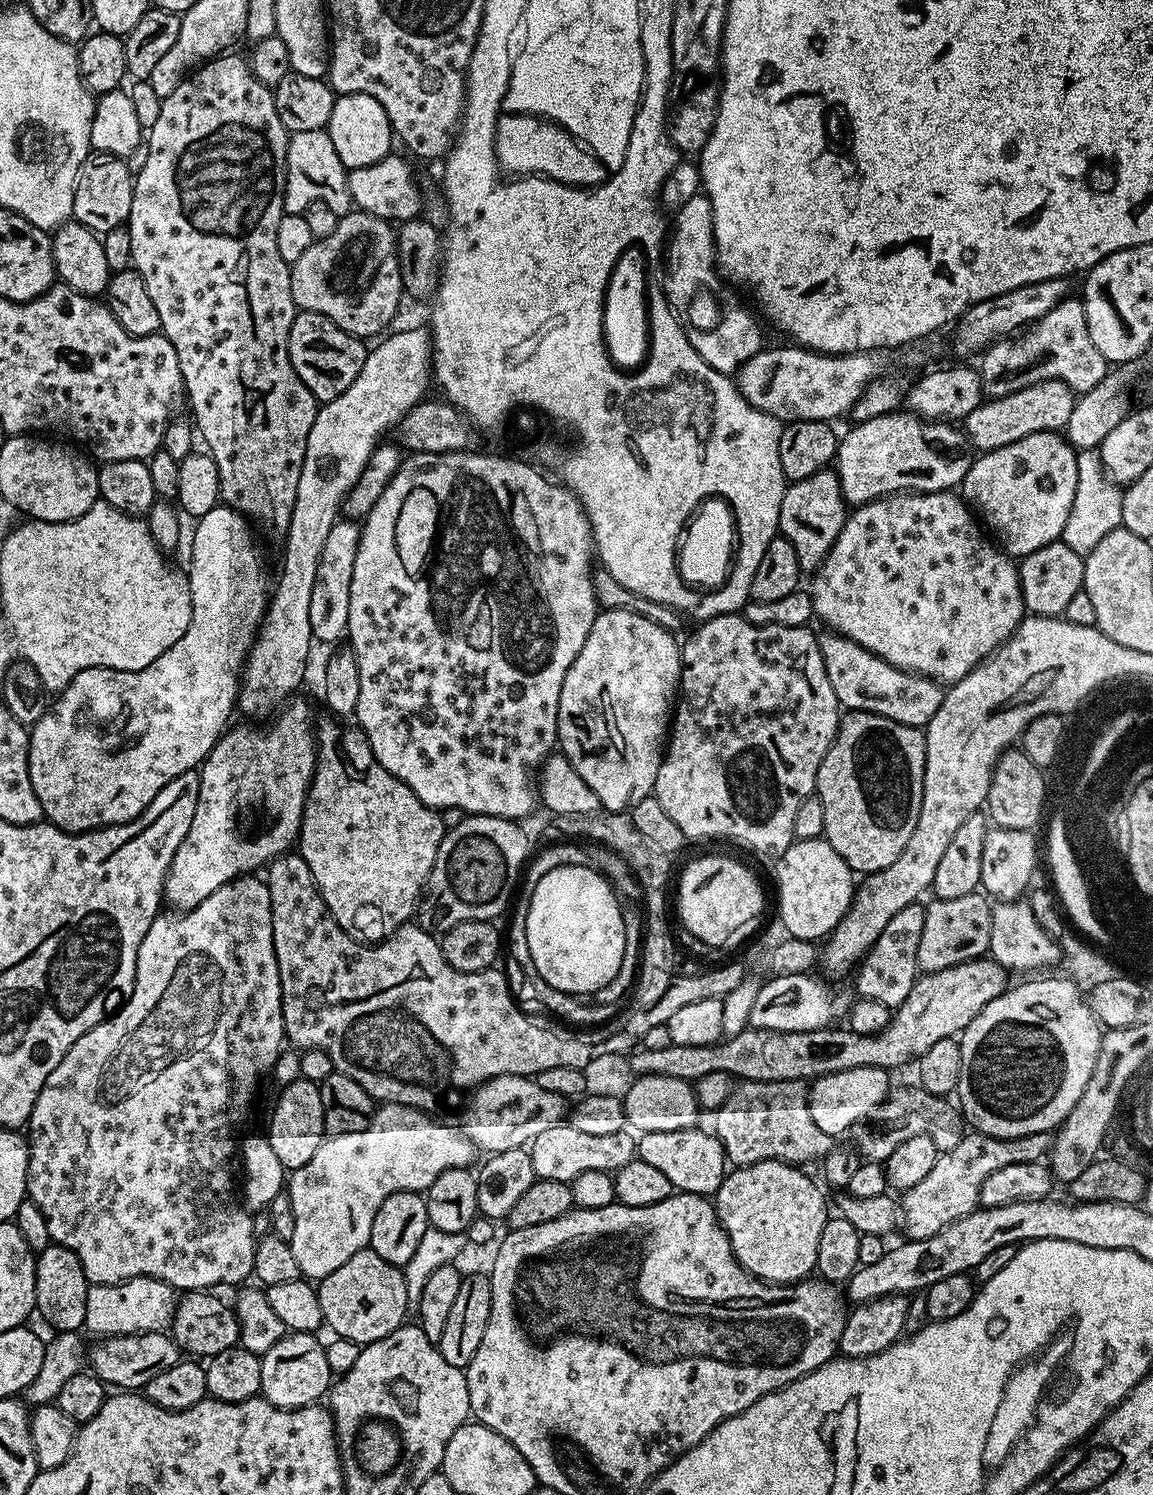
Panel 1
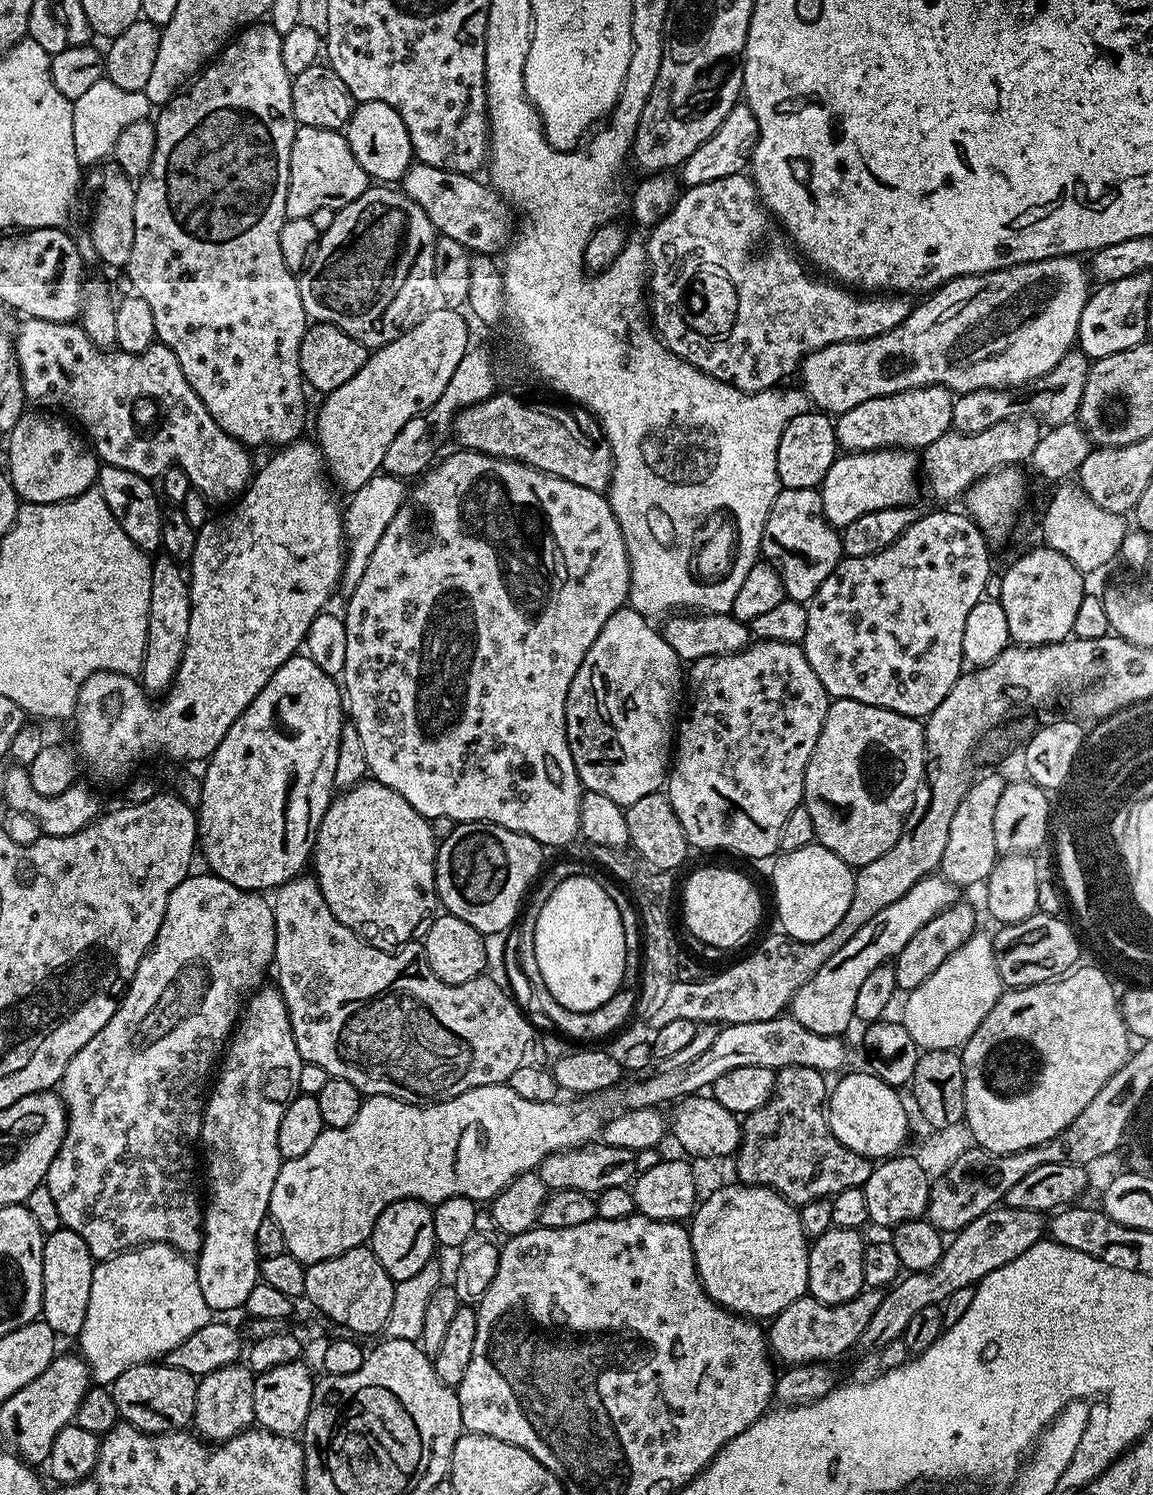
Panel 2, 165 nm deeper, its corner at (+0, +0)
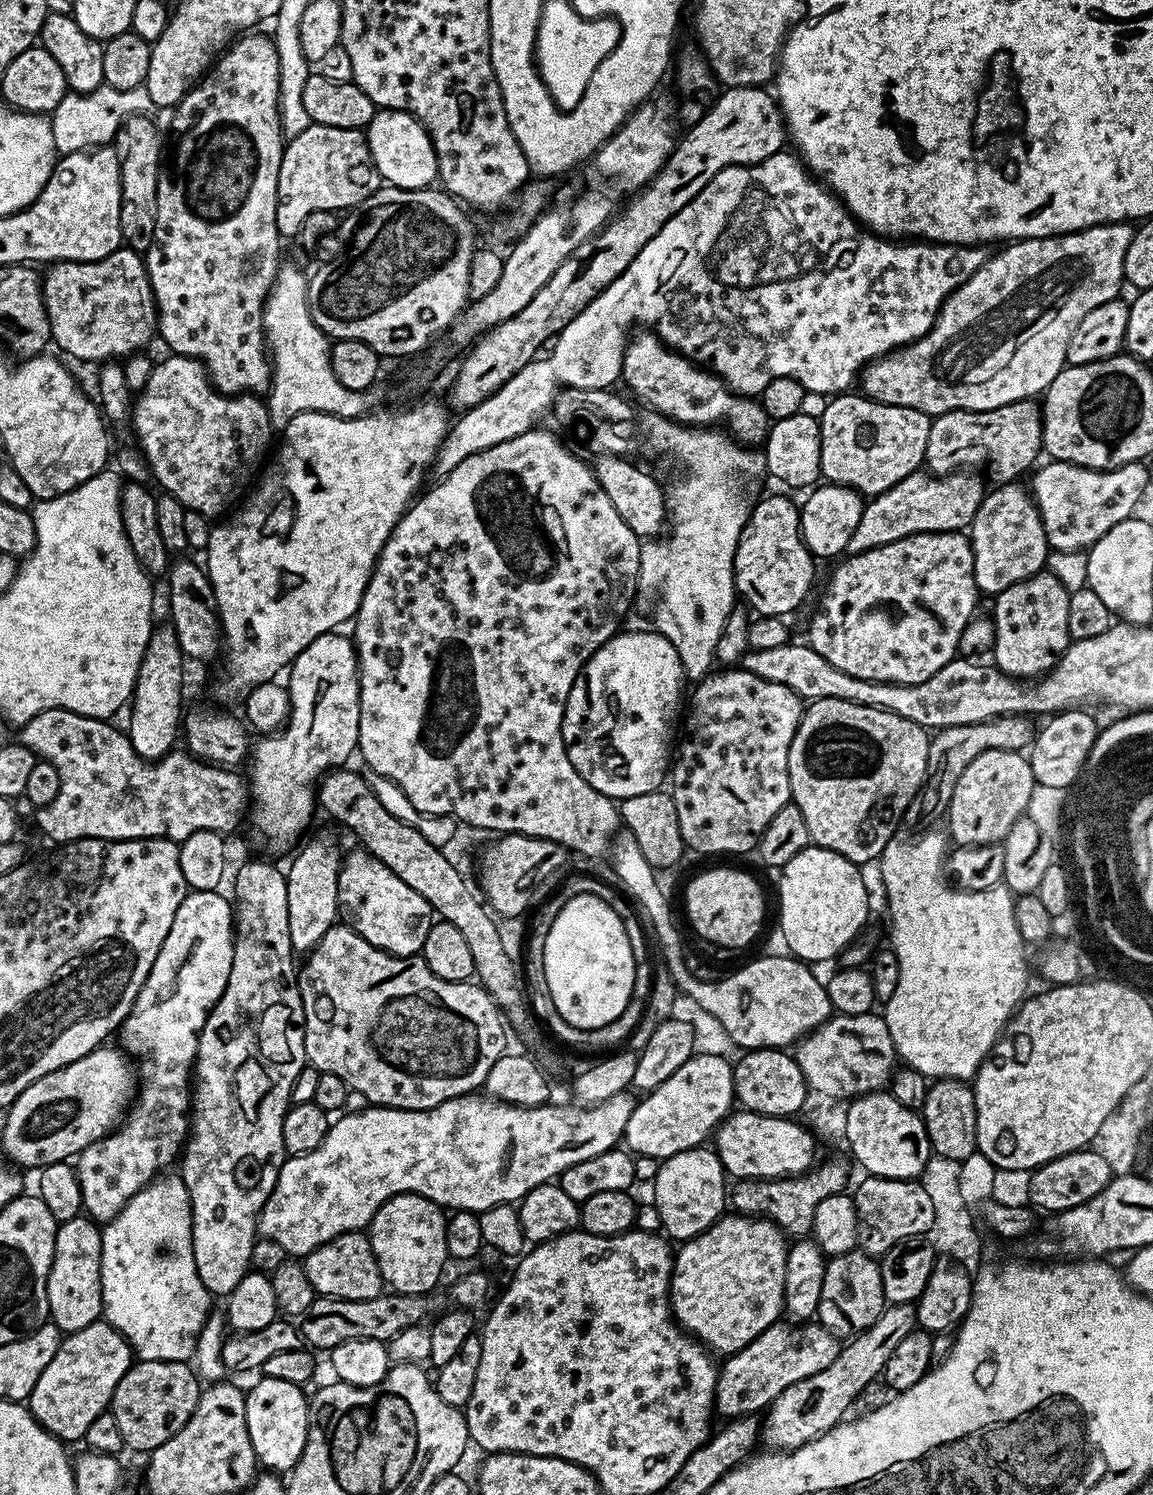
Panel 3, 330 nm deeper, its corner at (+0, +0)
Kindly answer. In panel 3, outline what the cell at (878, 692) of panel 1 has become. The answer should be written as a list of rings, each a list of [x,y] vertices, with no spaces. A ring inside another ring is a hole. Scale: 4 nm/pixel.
[[[963,531],[907,536],[840,562],[820,596],[820,605],[808,624],[806,636],[807,643],[822,654],[830,666],[838,666],[838,670],[870,682],[917,684],[926,682],[926,678],[938,674],[942,666],[957,659],[960,639],[972,620],[978,599],[972,541]]]

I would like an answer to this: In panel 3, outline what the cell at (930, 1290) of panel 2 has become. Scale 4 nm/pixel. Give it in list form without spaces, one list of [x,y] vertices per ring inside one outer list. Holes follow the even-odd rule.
[[[888,1304],[876,1322],[841,1347],[838,1358],[829,1368],[802,1378],[802,1382],[794,1382],[794,1386],[786,1386],[775,1402],[768,1405],[760,1429],[763,1447],[774,1452],[792,1452],[841,1423],[846,1406],[883,1373],[886,1358],[894,1354],[894,1346],[916,1327],[916,1309],[912,1304]]]

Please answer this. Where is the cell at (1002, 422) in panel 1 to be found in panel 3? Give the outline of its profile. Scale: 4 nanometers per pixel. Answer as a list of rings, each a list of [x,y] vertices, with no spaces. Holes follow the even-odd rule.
[[[924,470],[911,472],[902,478],[902,482],[890,486],[890,490],[871,497],[865,503],[858,527],[854,534],[850,534],[847,555],[857,556],[859,552],[874,550],[923,532],[959,532],[967,529],[986,495],[986,487],[976,476],[979,475],[968,470],[952,472],[948,476],[929,474]]]

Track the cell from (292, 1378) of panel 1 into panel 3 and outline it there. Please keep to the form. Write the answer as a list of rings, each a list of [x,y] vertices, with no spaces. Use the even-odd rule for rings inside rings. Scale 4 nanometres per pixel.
[[[261,1375],[259,1377],[260,1381],[257,1382],[256,1385],[251,1389],[250,1387],[247,1389],[246,1395],[244,1397],[244,1401],[246,1402],[246,1426],[250,1430],[250,1442],[254,1446],[254,1454],[256,1455],[257,1461],[261,1465],[264,1464],[265,1469],[271,1470],[276,1474],[287,1474],[295,1468],[296,1463],[298,1462],[298,1458],[302,1458],[302,1450],[306,1446],[306,1434],[308,1433],[308,1401],[309,1397],[304,1396],[305,1389],[301,1387],[301,1385],[295,1384],[294,1382],[282,1382],[279,1378],[270,1378],[269,1376]]]

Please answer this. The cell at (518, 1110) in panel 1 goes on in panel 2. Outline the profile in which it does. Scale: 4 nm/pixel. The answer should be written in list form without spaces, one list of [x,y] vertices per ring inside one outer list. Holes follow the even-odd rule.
[[[781,1014],[766,1022],[738,1022],[725,1024],[717,1031],[710,1050],[705,1050],[699,1058],[694,1058],[690,1066],[678,1066],[670,1071],[657,1071],[657,1076],[634,1083],[624,1092],[625,1109],[660,1108],[671,1105],[686,1096],[695,1096],[711,1089],[722,1074],[729,1070],[739,1070],[742,1066],[762,1066],[779,1070],[784,1067],[813,1067],[823,1074],[839,1073],[848,1060],[848,1048],[838,1036],[823,1036],[814,1030],[806,1030],[791,1014]]]

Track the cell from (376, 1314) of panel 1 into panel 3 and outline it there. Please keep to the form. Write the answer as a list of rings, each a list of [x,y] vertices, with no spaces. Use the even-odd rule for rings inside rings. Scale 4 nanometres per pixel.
[[[363,1231],[347,1232],[303,1257],[306,1278],[319,1295],[333,1296],[343,1300],[365,1300],[381,1295],[385,1291],[384,1279],[380,1277],[380,1267],[374,1258],[372,1241]]]

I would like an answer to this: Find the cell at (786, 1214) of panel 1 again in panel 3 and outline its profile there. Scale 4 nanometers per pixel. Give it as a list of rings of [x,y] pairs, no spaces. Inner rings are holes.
[[[725,1214],[721,1216],[702,1234],[698,1234],[693,1240],[683,1241],[675,1249],[672,1261],[672,1280],[670,1283],[671,1315],[687,1335],[699,1340],[705,1348],[713,1353],[724,1352],[723,1354],[731,1354],[742,1350],[750,1342],[754,1342],[754,1338],[758,1338],[758,1334],[762,1334],[771,1324],[777,1323],[781,1319],[784,1305],[784,1274],[786,1272],[787,1253],[788,1244],[786,1243],[786,1238],[781,1229],[777,1228],[772,1221],[743,1214]]]

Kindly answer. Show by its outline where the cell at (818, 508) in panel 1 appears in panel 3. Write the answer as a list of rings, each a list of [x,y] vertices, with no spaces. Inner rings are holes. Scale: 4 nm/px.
[[[768,496],[765,500],[760,500],[751,505],[750,511],[747,513],[744,529],[740,535],[740,541],[738,542],[738,550],[734,554],[734,578],[736,579],[736,590],[739,596],[739,599],[743,601],[745,605],[753,613],[762,615],[762,616],[779,616],[781,618],[787,617],[787,612],[792,612],[804,599],[808,596],[808,591],[812,588],[812,579],[816,576],[816,564],[817,561],[814,559],[812,552],[807,546],[804,545],[804,539],[800,533],[800,509],[798,507],[797,501],[787,500],[784,496]]]

